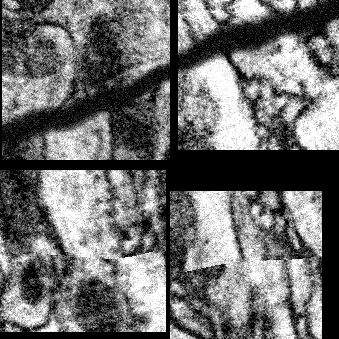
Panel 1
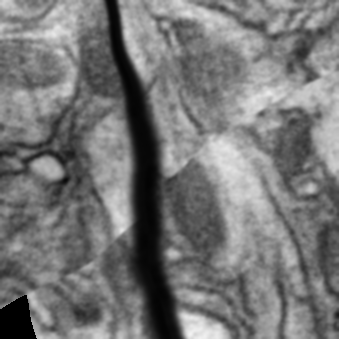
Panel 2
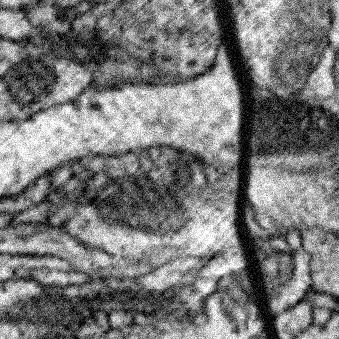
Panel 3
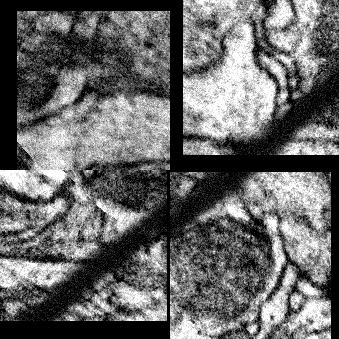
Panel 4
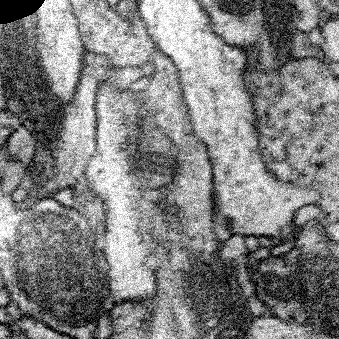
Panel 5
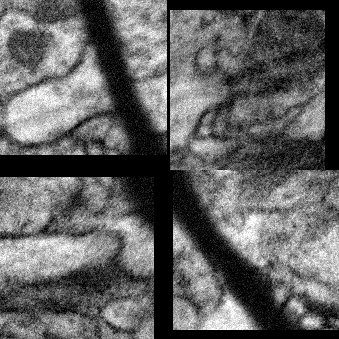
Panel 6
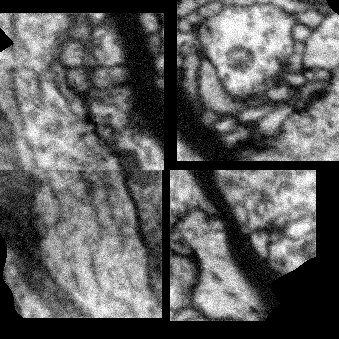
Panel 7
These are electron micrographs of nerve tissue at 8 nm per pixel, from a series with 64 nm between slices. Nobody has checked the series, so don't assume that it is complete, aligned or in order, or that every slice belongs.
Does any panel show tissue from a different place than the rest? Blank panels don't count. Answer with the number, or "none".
7

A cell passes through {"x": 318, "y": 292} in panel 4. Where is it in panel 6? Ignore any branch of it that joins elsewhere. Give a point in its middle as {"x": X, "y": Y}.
{"x": 313, "y": 320}

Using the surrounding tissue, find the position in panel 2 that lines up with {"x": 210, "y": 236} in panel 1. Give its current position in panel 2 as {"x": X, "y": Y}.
{"x": 250, "y": 216}

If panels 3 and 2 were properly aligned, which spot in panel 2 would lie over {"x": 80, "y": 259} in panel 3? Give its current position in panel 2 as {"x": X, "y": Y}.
{"x": 264, "y": 241}

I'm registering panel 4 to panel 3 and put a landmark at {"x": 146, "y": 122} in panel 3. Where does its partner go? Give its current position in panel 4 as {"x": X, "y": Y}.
{"x": 153, "y": 133}

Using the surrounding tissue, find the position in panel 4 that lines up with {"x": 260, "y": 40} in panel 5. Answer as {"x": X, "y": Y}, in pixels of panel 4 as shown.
{"x": 73, "y": 73}

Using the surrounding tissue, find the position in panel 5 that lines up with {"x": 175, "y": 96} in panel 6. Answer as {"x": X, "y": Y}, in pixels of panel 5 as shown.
{"x": 275, "y": 202}

